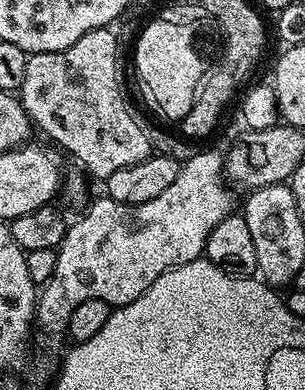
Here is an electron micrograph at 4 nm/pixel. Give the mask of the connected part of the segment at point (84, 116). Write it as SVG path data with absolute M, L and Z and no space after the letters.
M111 28L95 29L82 35L78 43L70 43L66 51L31 54L26 63L26 76L18 90L20 106L33 126L39 132L41 129L49 137L45 137L49 142L59 146L69 158L72 156L90 176L97 179L114 175L114 171L121 167L134 167L134 163L142 163L154 153L147 131L128 110L128 101L120 90L120 77L116 74L120 65L116 62L116 37L112 32Z

